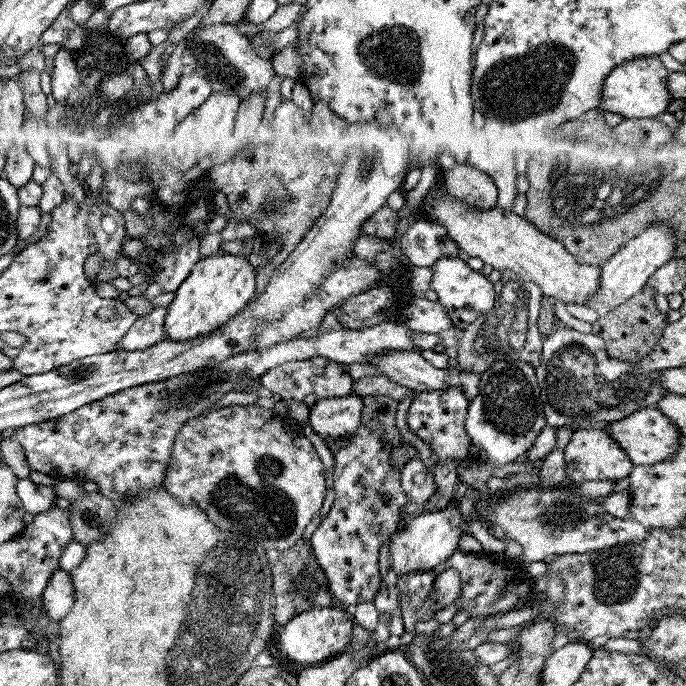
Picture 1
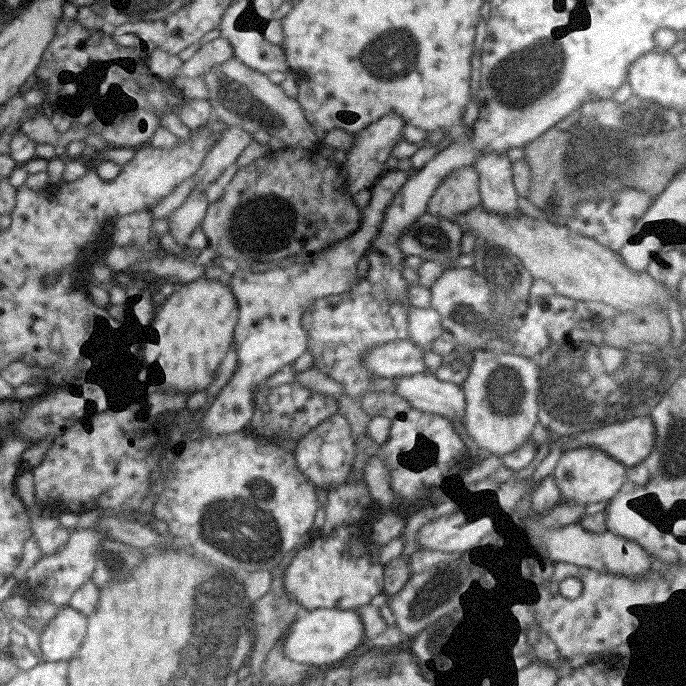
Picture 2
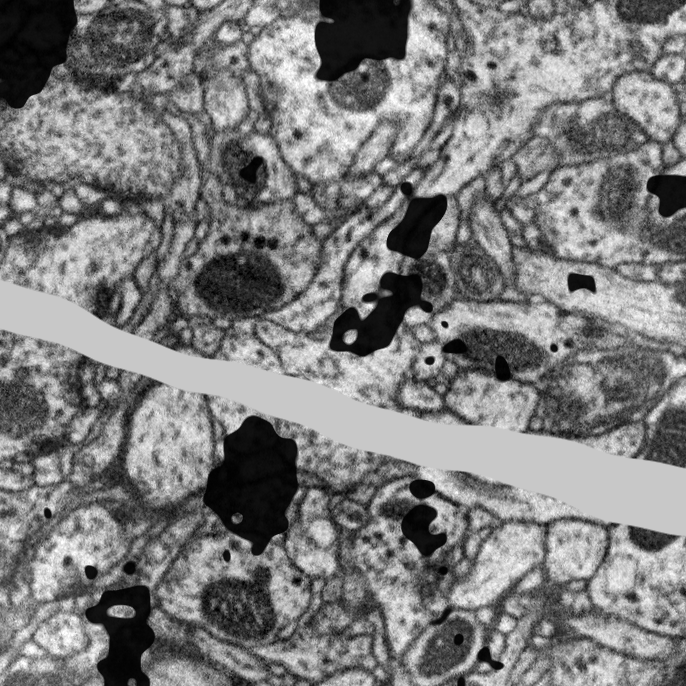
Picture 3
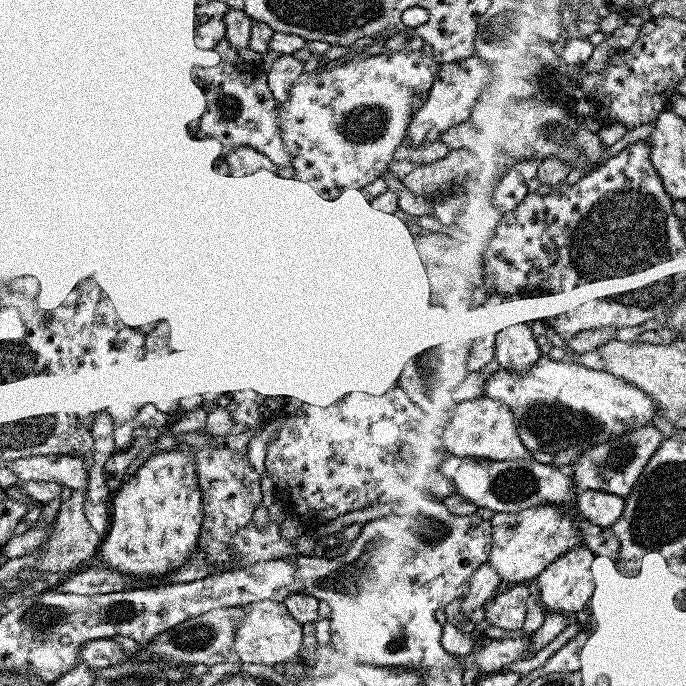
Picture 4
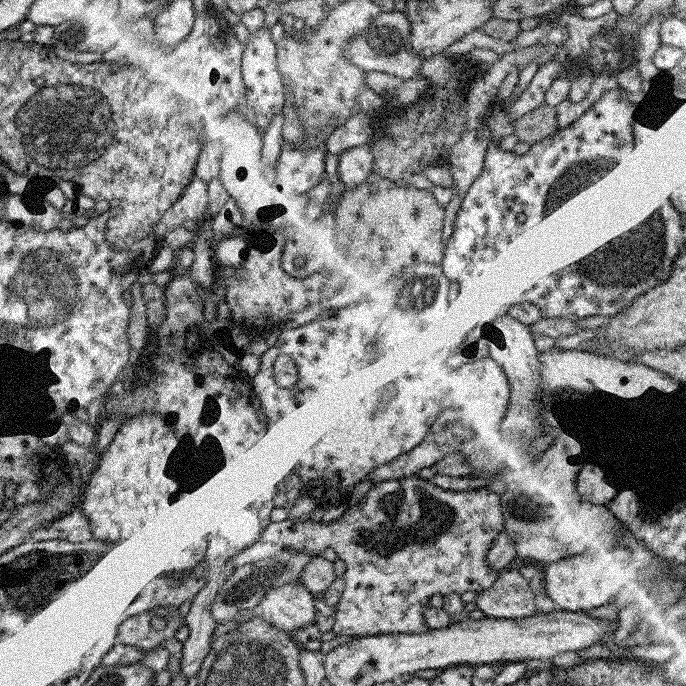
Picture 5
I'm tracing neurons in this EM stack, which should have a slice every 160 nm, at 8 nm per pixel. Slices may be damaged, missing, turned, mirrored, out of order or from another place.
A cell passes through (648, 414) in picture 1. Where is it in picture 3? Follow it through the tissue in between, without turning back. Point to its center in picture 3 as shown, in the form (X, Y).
(523, 502)

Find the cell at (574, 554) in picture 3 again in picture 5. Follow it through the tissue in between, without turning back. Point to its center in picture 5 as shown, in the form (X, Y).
(583, 583)

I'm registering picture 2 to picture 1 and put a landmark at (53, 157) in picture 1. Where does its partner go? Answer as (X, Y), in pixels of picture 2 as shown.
(36, 167)

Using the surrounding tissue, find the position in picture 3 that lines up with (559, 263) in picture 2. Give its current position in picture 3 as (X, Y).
(551, 279)

